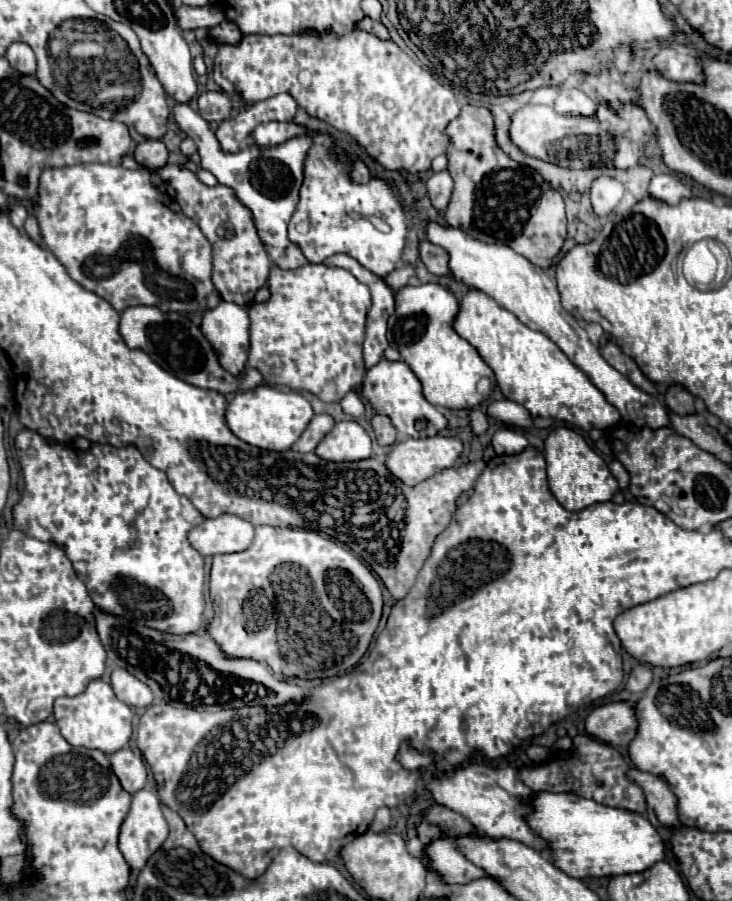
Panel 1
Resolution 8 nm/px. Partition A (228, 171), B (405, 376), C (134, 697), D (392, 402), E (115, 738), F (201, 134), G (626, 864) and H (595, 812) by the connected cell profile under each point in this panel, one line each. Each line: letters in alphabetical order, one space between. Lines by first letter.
A F
B D
C
E
G H

